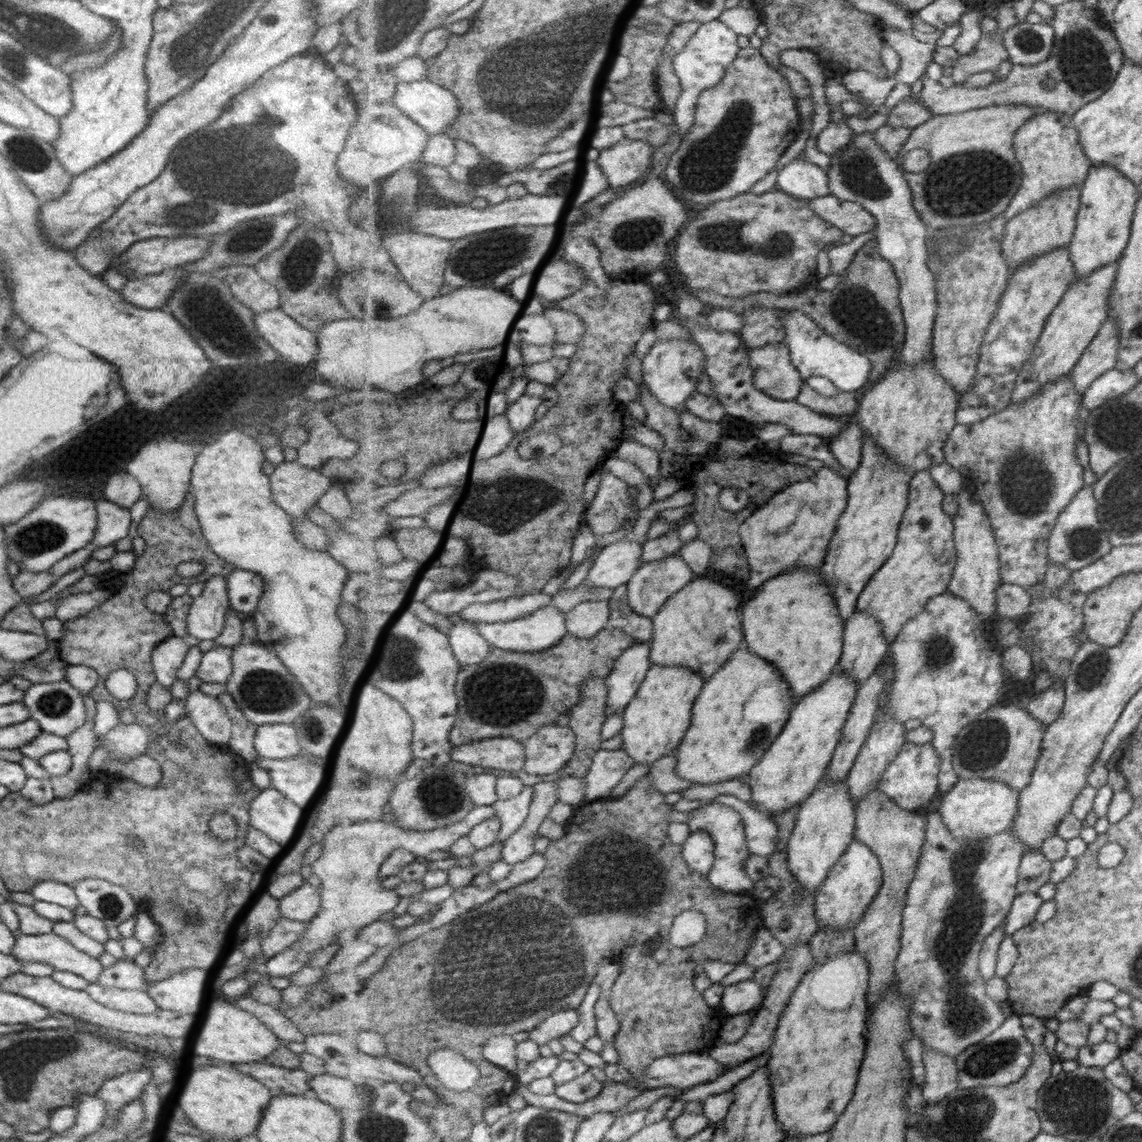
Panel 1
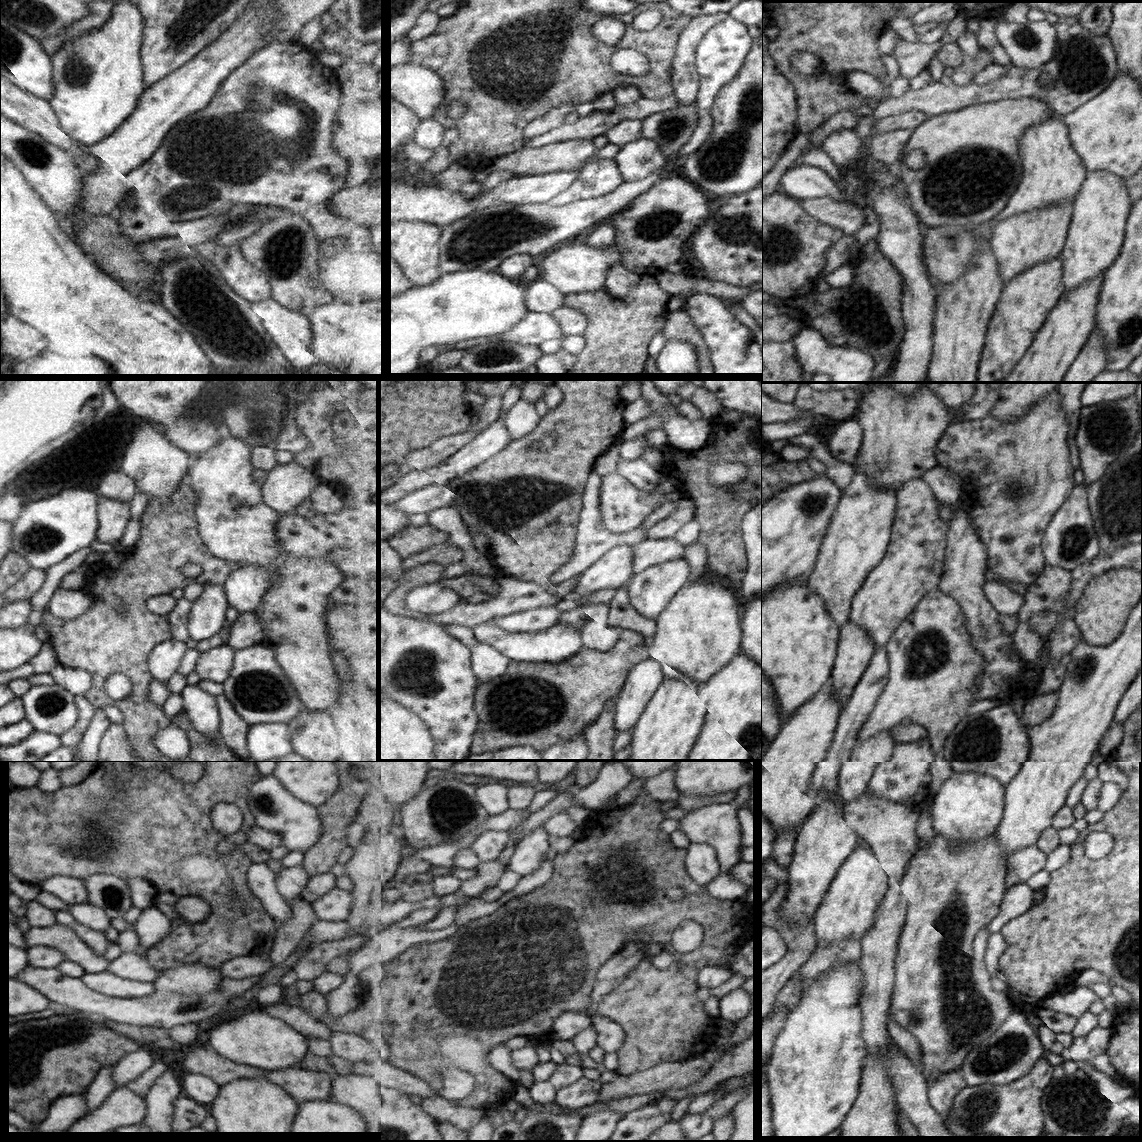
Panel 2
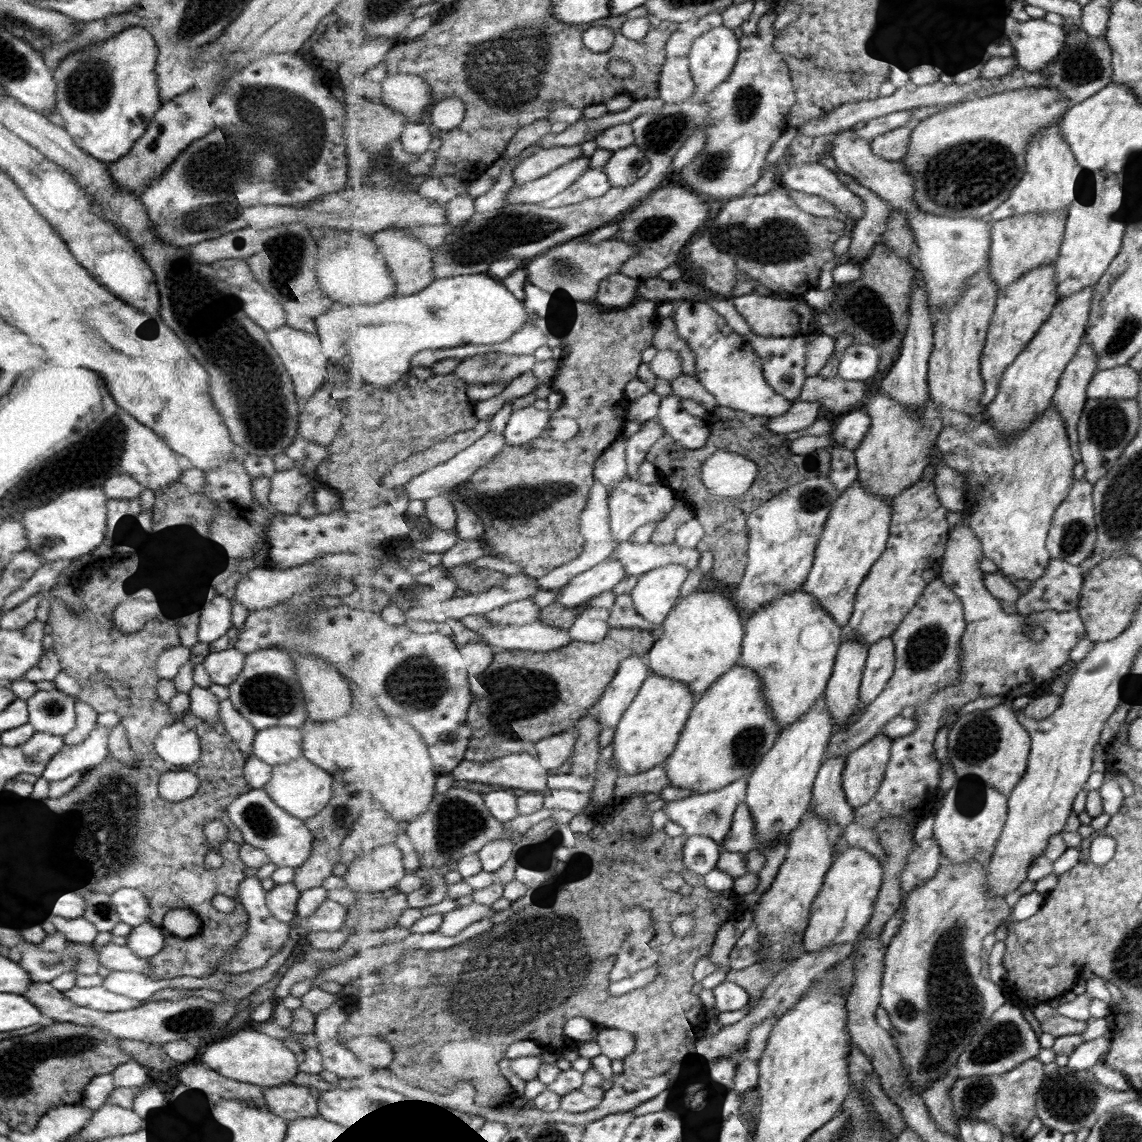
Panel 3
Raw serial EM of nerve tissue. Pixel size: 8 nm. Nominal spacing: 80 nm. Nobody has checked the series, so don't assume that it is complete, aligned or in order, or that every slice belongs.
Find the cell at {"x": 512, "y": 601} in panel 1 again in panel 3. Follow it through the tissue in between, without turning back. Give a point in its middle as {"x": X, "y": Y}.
{"x": 526, "y": 611}

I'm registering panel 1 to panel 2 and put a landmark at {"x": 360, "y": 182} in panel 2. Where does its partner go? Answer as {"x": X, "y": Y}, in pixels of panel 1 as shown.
{"x": 375, "y": 199}

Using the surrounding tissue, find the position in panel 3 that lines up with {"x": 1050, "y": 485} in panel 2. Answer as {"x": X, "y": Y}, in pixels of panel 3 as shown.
{"x": 1053, "y": 479}

